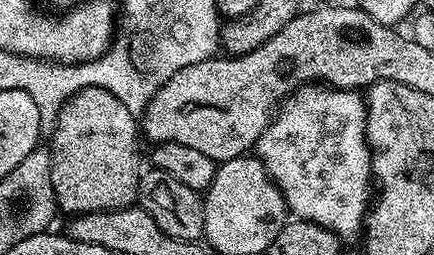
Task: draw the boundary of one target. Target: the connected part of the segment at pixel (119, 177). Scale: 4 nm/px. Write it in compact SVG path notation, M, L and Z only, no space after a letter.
M102 88L76 92L62 105L52 137L48 181L63 215L123 210L137 203L138 180L143 169L138 159L140 126L136 116L116 96Z

